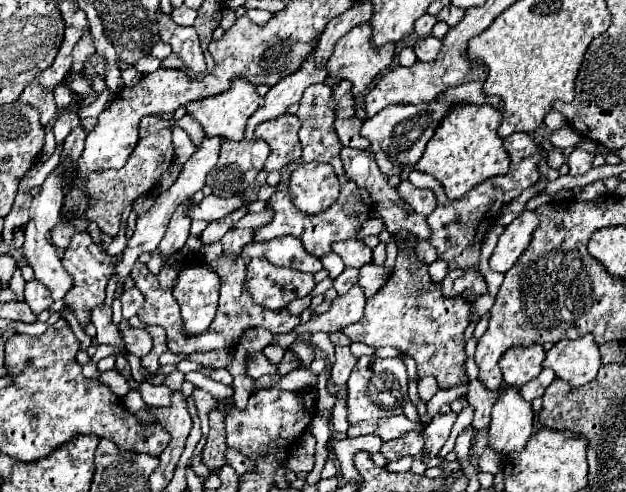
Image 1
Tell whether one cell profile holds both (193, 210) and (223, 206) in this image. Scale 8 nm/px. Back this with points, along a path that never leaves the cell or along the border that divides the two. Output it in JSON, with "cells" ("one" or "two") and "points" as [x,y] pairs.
{"cells":"one","points":[[198,212]]}

